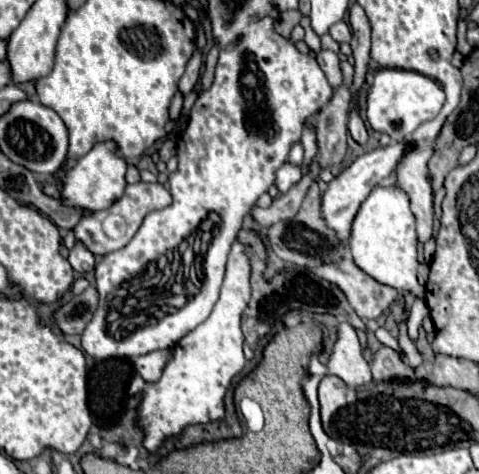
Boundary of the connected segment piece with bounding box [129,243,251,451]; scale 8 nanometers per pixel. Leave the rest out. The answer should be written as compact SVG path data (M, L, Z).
M233 243L225 279L221 285L221 295L207 317L195 331L187 333L175 347L173 357L167 363L161 379L157 383L145 383L139 375L133 377L129 385L129 395L143 393L141 397L141 417L139 425L145 429L143 445L149 451L155 451L163 445L165 439L179 435L191 423L207 423L213 419L223 419L223 397L231 379L243 369L243 333L241 333L241 315L249 303L249 259L241 243Z

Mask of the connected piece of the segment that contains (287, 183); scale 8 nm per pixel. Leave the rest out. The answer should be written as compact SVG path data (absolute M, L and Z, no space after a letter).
M283 163L277 171L275 171L275 187L279 189L279 193L287 193L293 185L297 185L303 177L303 171L299 165L293 163Z

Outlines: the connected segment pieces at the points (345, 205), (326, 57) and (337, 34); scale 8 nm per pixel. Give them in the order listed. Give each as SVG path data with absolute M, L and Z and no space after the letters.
M391 143L391 145L383 147L383 149L373 149L373 151L365 153L365 155L361 155L361 157L357 157L347 169L341 171L341 175L337 175L327 185L327 191L321 197L321 215L323 215L323 221L327 223L327 227L335 231L339 241L349 239L351 223L353 223L361 203L367 199L371 189L397 167L399 159L407 153L407 149L409 149L409 145L405 145L405 143Z
M321 49L317 53L317 63L323 69L323 73L327 75L329 83L333 85L333 89L337 89L341 85L341 67L339 67L337 53L329 51L329 49Z
M339 21L331 27L331 37L337 41L337 43L349 43L351 41L351 29L345 21Z

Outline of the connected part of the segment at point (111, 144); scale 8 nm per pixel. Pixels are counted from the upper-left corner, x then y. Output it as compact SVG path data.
M103 141L97 143L87 155L77 159L75 167L67 171L63 179L63 203L69 207L81 207L81 209L109 209L125 191L127 181L125 181L125 171L127 171L127 161L117 155L117 145L115 141Z

